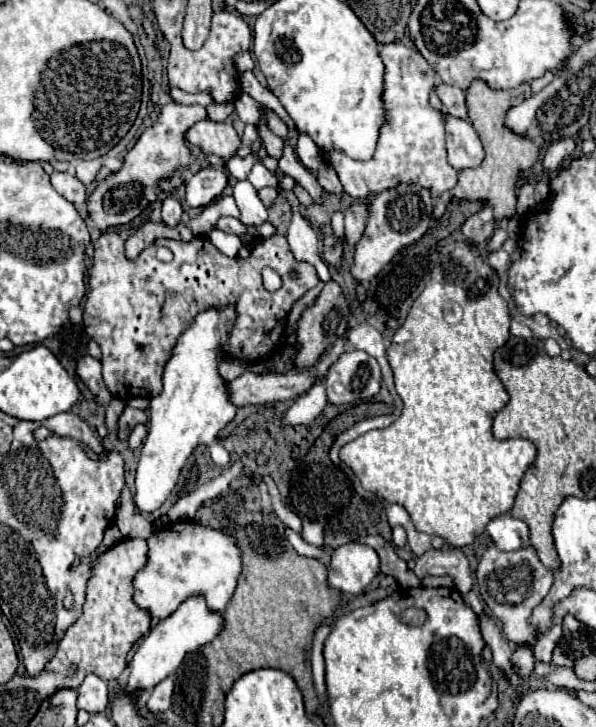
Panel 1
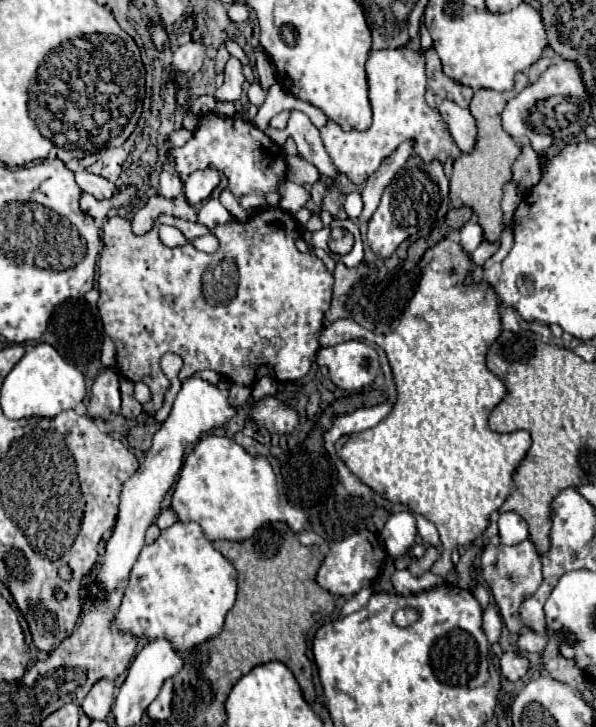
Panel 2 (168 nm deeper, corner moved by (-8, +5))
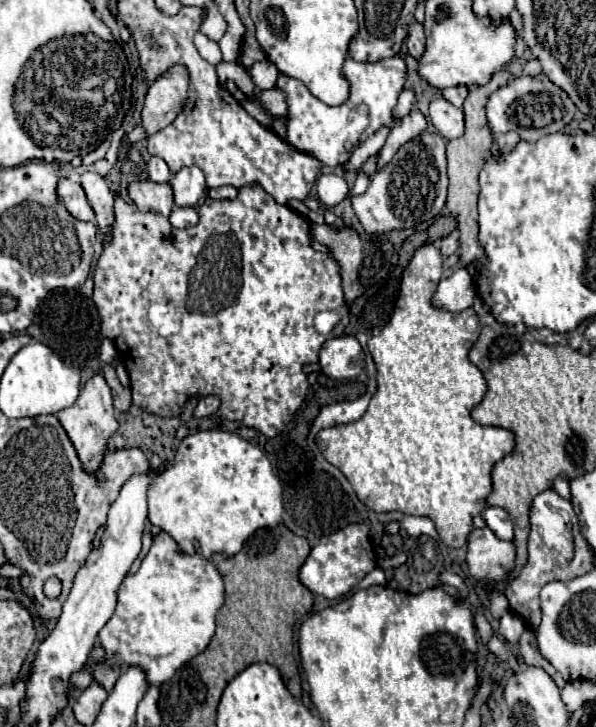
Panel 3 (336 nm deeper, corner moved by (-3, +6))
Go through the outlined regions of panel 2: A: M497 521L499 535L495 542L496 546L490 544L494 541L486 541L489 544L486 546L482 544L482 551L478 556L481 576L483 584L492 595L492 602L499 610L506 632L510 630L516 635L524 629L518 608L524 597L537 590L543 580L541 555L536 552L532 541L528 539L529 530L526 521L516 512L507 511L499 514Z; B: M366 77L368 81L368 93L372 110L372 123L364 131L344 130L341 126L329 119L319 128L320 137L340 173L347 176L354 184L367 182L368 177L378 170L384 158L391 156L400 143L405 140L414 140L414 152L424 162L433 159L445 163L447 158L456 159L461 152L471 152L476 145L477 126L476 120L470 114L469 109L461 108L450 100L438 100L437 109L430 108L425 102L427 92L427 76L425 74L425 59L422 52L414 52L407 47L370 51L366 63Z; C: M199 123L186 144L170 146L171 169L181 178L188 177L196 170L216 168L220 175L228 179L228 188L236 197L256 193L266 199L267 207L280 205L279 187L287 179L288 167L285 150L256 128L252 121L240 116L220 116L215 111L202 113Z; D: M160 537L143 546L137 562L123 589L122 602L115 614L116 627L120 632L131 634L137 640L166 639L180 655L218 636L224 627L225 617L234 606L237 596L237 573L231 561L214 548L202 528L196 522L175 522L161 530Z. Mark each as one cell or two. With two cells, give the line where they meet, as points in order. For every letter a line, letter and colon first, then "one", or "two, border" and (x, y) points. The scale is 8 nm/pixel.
A: two, border (527, 539), (511, 545), (497, 541)
B: two, border (437, 109), (436, 111), (447, 127), (449, 135), (461, 151)
C: one
D: one

